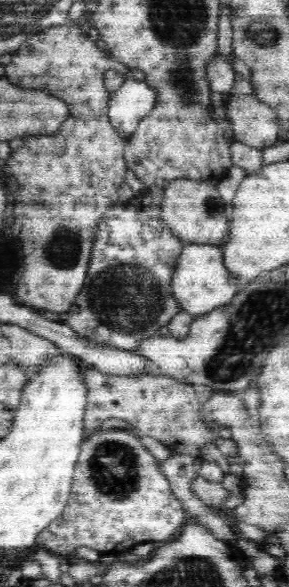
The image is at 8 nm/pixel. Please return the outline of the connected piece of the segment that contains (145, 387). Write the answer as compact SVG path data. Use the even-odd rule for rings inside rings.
M83 364L83 381L87 385L87 406L84 412L84 430L87 436L99 430L99 425L103 420L117 418L117 420L125 420L128 424L127 429L137 437L151 436L151 438L163 443L173 454L180 456L191 454L201 457L201 448L212 443L211 431L207 429L205 422L200 420L200 402L194 387L190 384L179 382L168 376L152 375L151 373L129 376L103 374L93 365L86 364Z

